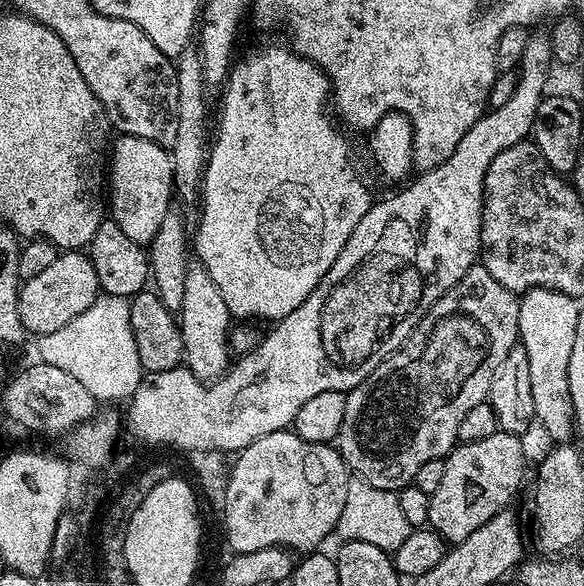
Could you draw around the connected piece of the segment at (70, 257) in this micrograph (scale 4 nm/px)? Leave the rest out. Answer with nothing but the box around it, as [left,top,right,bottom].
[19,251,101,335]

